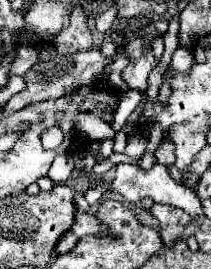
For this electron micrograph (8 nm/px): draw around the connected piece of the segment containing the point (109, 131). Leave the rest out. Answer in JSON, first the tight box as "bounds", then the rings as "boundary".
{"bounds":[74,113,114,141],"boundary":[[[78,113],[74,119],[76,119],[76,131],[84,139],[100,139],[100,141],[104,141],[108,137],[114,137],[112,125],[108,125],[106,121],[102,121],[94,113]]]}

